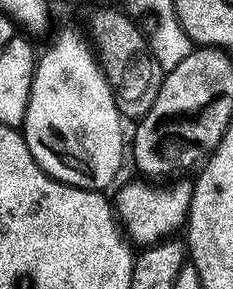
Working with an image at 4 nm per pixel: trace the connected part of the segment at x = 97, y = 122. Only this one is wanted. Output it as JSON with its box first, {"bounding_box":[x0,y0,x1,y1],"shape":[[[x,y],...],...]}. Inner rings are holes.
{"bounding_box":[21,28,125,193],"shape":[[[67,28],[56,38],[56,43],[52,48],[49,49],[44,56],[42,53],[42,55],[38,57],[35,66],[35,77],[33,78],[33,90],[29,98],[29,110],[27,111],[27,117],[25,118],[21,131],[23,135],[27,137],[27,145],[33,154],[33,158],[52,178],[60,180],[62,184],[68,184],[69,186],[80,188],[81,190],[106,193],[108,191],[107,187],[118,178],[119,171],[123,168],[123,126],[125,126],[125,120],[123,116],[120,115],[118,102],[115,100],[115,92],[111,88],[106,74],[103,72],[100,61],[97,59],[96,49],[89,43],[88,37],[86,35],[84,36],[85,37],[79,32],[74,32],[71,28]]]}

